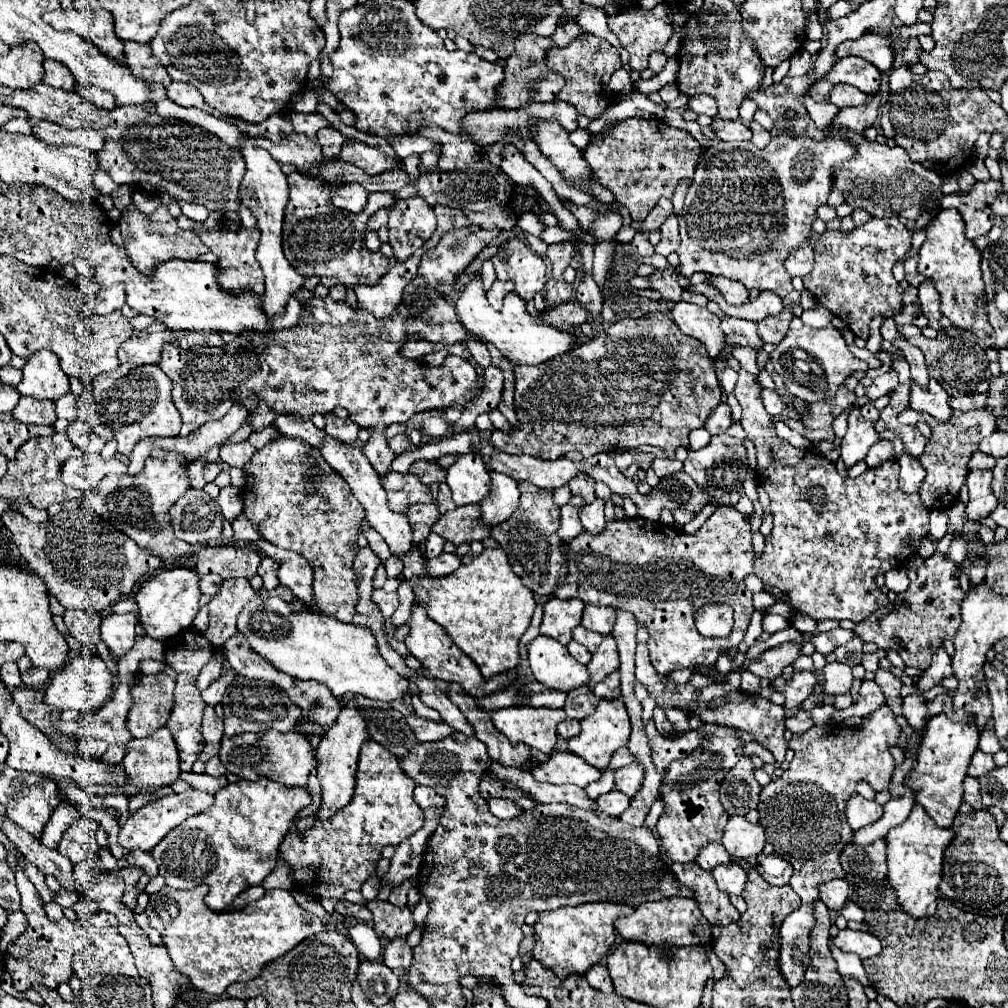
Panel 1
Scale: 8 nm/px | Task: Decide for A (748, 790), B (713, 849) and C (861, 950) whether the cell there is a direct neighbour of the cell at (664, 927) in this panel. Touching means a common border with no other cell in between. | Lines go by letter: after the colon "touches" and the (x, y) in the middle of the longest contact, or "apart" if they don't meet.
A: apart
B: apart
C: apart

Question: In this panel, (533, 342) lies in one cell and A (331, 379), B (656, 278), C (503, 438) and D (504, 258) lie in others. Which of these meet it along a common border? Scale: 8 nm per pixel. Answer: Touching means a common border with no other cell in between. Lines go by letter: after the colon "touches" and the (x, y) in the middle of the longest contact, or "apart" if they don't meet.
A: touches (460, 320)
B: apart
C: touches (547, 359)
D: touches (519, 296)

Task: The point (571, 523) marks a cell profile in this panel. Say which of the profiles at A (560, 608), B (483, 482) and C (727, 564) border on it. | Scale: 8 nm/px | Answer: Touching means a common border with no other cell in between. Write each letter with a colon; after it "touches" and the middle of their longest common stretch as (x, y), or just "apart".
A: apart
B: apart
C: touches (575, 537)

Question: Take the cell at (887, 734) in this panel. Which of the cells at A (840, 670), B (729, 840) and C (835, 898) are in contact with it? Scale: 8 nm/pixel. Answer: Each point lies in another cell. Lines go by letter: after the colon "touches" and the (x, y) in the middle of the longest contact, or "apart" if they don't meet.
A: apart
B: touches (763, 830)
C: touches (827, 880)

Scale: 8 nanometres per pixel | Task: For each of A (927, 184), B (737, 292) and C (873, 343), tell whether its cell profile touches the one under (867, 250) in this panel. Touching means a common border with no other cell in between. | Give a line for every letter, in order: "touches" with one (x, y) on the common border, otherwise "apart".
A: touches (885, 217)
B: apart
C: touches (870, 321)

